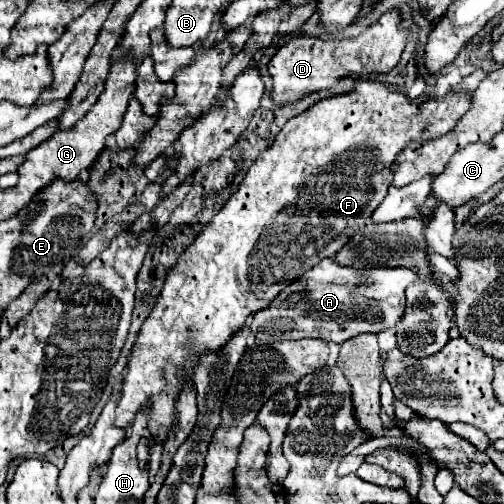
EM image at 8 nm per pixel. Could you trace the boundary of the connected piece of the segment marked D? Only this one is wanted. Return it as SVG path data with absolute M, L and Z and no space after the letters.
M392 8L384 12L374 24L364 28L364 32L356 38L328 40L316 36L294 36L292 40L284 42L268 68L274 76L274 102L278 106L284 106L286 102L294 102L314 90L330 88L332 78L350 74L368 76L372 72L390 72L398 64L410 36L410 28L404 28L400 24L402 16L396 8Z

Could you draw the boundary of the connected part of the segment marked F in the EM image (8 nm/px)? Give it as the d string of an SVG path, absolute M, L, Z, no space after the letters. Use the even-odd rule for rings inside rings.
M358 78L356 84L354 84L354 90L352 92L346 92L346 94L336 94L336 96L330 96L330 98L324 98L324 100L318 100L314 106L310 106L308 110L304 110L302 114L290 118L284 128L278 132L276 140L256 158L256 162L250 166L248 174L244 176L244 180L240 182L238 190L230 196L230 200L224 204L224 208L216 214L216 218L212 218L212 222L208 222L208 226L204 226L204 230L198 234L196 242L192 242L192 246L188 246L186 254L176 262L176 266L168 272L166 276L166 284L158 296L158 302L154 306L154 310L150 312L148 320L142 324L142 330L138 334L138 340L132 348L132 358L128 362L128 374L124 376L124 386L122 386L122 398L116 406L116 424L126 428L136 412L140 412L140 406L146 402L146 398L152 398L154 402L154 408L150 410L150 420L148 420L148 428L154 436L154 440L158 440L158 428L164 426L166 432L168 428L176 422L174 420L174 400L176 400L176 394L180 392L180 386L182 386L182 374L180 370L186 370L186 362L190 360L192 364L196 362L196 356L200 350L218 350L224 342L228 342L228 338L236 332L236 328L240 328L248 314L254 314L256 310L268 306L268 302L280 292L284 290L286 284L294 282L296 278L300 278L302 274L306 274L310 268L314 268L322 258L330 258L334 256L348 240L352 234L358 232L358 228L362 228L364 224L370 222L370 216L372 212L376 210L376 206L384 200L386 196L386 190L392 182L392 176L390 176L390 166L392 162L396 160L396 154L400 150L404 150L404 146L408 146L408 142L412 140L430 140L430 138L438 138L442 134L446 134L448 130L452 130L456 126L456 122L468 112L470 108L470 102L472 102L472 94L470 92L456 92L456 90L450 90L448 94L444 94L444 98L426 98L424 102L416 102L412 98L406 96L406 92L400 90L400 86L394 86L394 84L388 84L388 82L378 82L378 80L372 80L372 78ZM436 118L446 118L446 128L440 124L436 124L434 120Z

